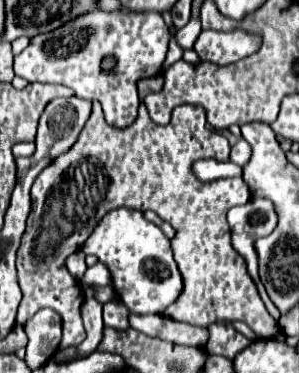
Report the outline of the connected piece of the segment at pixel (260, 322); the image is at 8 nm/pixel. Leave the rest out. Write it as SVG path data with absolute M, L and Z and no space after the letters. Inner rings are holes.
M95 101L77 143L41 171L33 183L33 207L17 253L17 273L23 291L17 313L19 321L27 321L27 317L35 315L39 309L49 307L63 319L59 349L79 345L85 339L81 321L85 297L79 281L71 277L65 259L83 247L85 239L107 211L131 207L155 211L177 231L171 245L185 289L177 301L165 309L167 317L199 327L207 327L215 321L243 321L259 337L273 339L279 333L279 325L265 309L247 273L245 259L231 247L231 231L225 219L231 207L249 201L249 187L241 179L199 181L191 169L199 159L229 159L229 141L221 133L207 129L203 109L193 105L175 107L169 125L159 127L149 119L147 107L141 103L139 117L131 127L115 129L107 125L99 101Z

